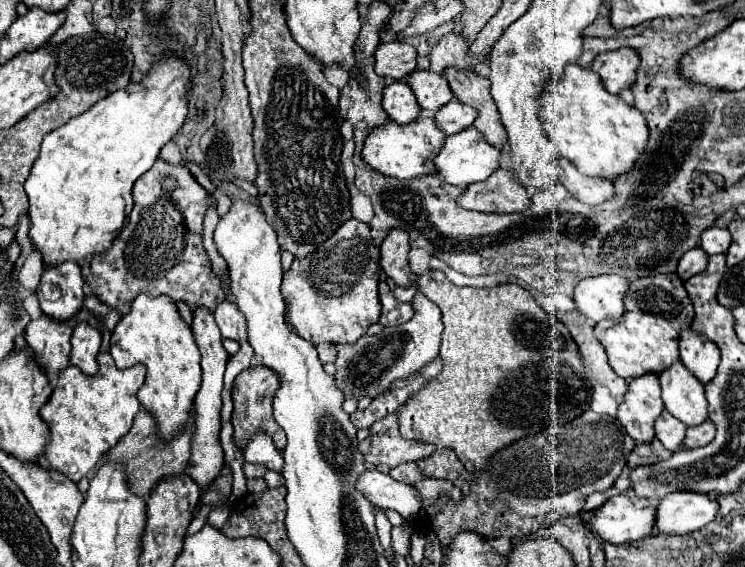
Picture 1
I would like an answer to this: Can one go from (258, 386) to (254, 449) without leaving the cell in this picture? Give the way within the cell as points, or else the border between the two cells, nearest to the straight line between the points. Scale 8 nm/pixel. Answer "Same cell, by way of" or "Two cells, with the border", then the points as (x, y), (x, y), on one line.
Two cells, with the border (242, 450), (243, 446), (250, 440), (250, 437), (253, 437), (257, 432), (264, 432), (272, 437), (276, 447), (282, 452)

